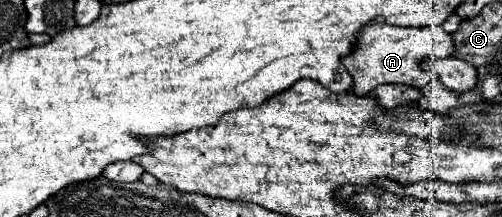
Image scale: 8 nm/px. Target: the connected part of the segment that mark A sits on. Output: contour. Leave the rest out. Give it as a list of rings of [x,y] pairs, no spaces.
[[[373,21],[361,33],[359,47],[345,57],[343,65],[353,75],[353,93],[367,95],[371,89],[383,83],[401,83],[421,89],[437,75],[423,69],[425,59],[447,59],[455,53],[455,45],[443,27],[395,27],[383,21]]]

